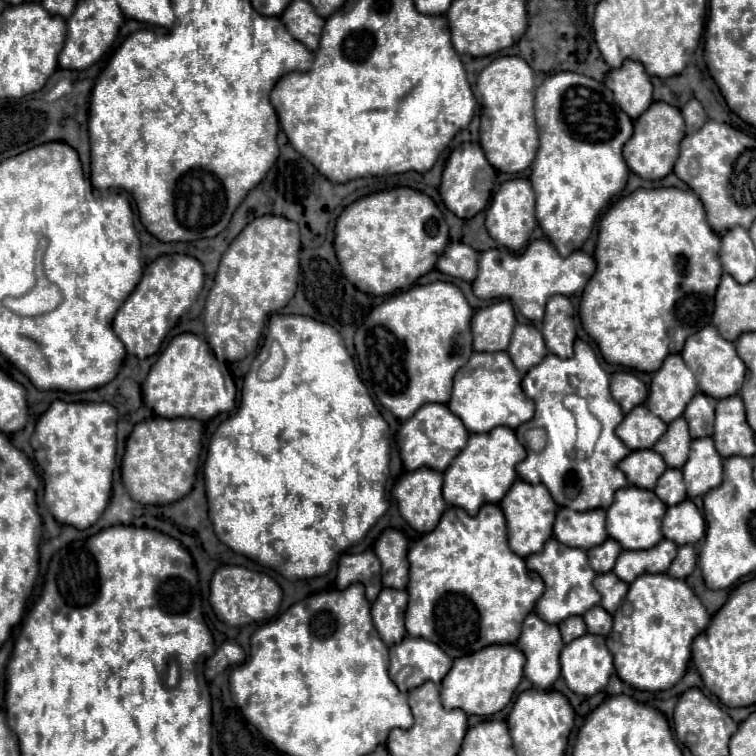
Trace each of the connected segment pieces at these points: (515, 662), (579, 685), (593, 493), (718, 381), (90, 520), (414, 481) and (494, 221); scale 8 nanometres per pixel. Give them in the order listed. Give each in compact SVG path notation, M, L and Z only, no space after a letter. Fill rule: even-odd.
M512 644L486 646L478 650L478 654L456 658L450 674L446 674L446 678L442 680L442 706L446 710L460 708L466 714L476 716L492 716L500 712L512 700L514 690L522 680L524 662L526 658L522 658L522 652Z
M584 634L566 644L560 654L560 666L568 688L580 696L594 696L604 690L614 672L606 640L594 634Z
M576 340L574 344L574 356L572 358L558 358L554 354L548 354L538 366L534 366L526 374L522 382L522 388L526 396L534 402L536 414L532 422L522 424L516 434L522 438L528 428L544 428L548 432L548 444L542 452L528 452L526 460L522 460L516 470L518 476L524 482L530 484L544 484L554 502L564 508L572 508L576 512L588 512L596 508L608 508L614 500L614 492L620 488L628 488L630 482L620 472L618 462L630 454L622 442L618 442L616 426L622 422L624 414L620 414L620 408L616 406L612 394L610 394L610 376L604 372L604 368L598 364L598 358L590 344ZM566 394L578 394L588 400L590 412L600 420L602 434L596 442L594 454L588 460L572 460L574 448L568 448L568 442L572 440L572 412L562 406L562 400Z
M704 326L700 332L692 334L684 344L682 358L684 358L686 366L690 366L690 370L696 372L698 386L704 394L708 394L716 400L722 400L722 398L728 398L728 396L734 396L740 392L746 366L742 366L742 360L738 358L734 344L726 342L718 334L718 330L714 330L714 326Z
M54 400L50 408L40 416L30 440L34 458L44 474L44 504L48 512L60 524L74 526L78 530L90 528L108 506L112 494L112 472L116 466L116 410L108 402L62 402Z
M420 468L414 472L406 472L398 484L394 486L394 498L398 500L398 510L402 518L420 534L428 534L438 524L442 512L446 510L446 502L442 498L442 472Z
M514 178L500 186L500 190L494 194L490 208L486 212L486 228L488 234L502 246L506 246L512 252L520 252L526 244L536 226L534 218L534 190L528 180Z

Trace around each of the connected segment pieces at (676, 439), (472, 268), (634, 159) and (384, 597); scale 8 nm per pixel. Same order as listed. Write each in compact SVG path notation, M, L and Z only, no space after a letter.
M676 418L674 422L668 424L666 434L656 442L654 450L658 450L658 454L662 454L668 468L682 468L688 458L690 442L692 442L692 438L688 434L686 420Z
M462 242L450 244L442 258L438 258L436 268L448 276L472 282L478 274L478 252Z
M654 102L650 110L646 110L646 114L642 114L642 118L634 122L634 134L624 146L626 164L644 180L660 180L672 172L684 136L684 118L680 110L666 102Z
M386 588L372 604L372 620L386 646L398 644L406 636L406 628L404 628L406 602L408 602L408 594L404 590Z

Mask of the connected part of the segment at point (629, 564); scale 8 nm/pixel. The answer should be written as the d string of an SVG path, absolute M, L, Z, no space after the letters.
M662 540L650 550L622 550L618 562L614 566L614 574L622 578L626 584L634 582L640 574L660 574L666 572L670 562L674 560L676 544L670 540Z

